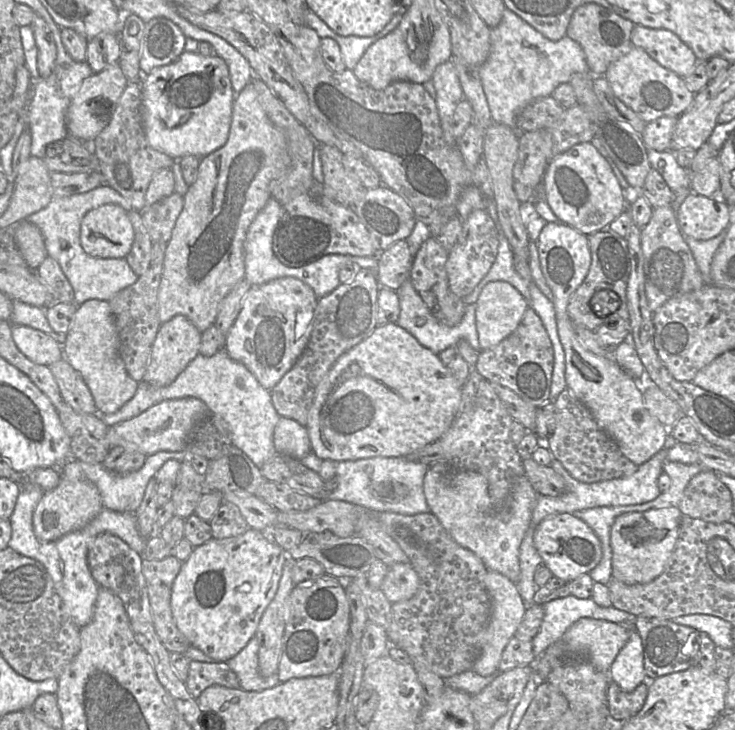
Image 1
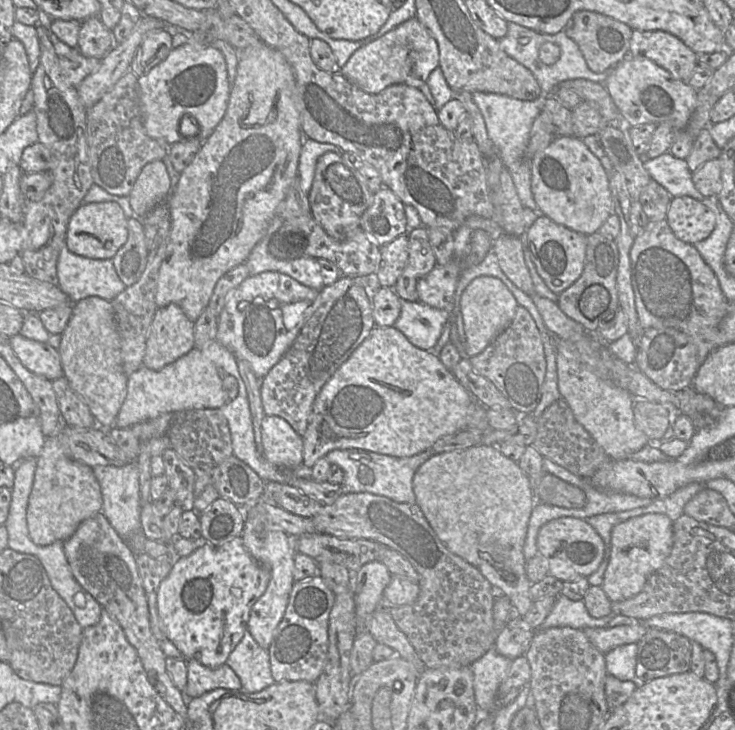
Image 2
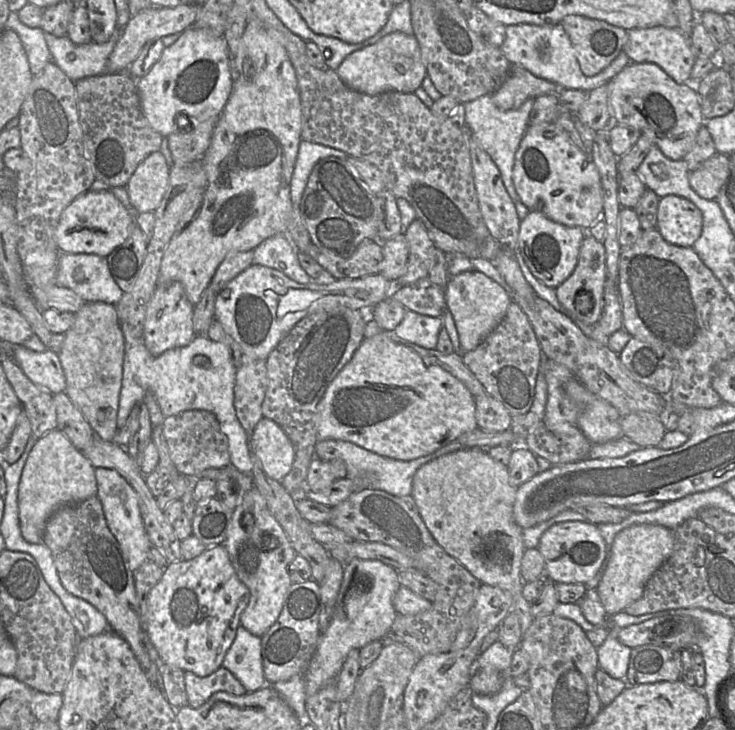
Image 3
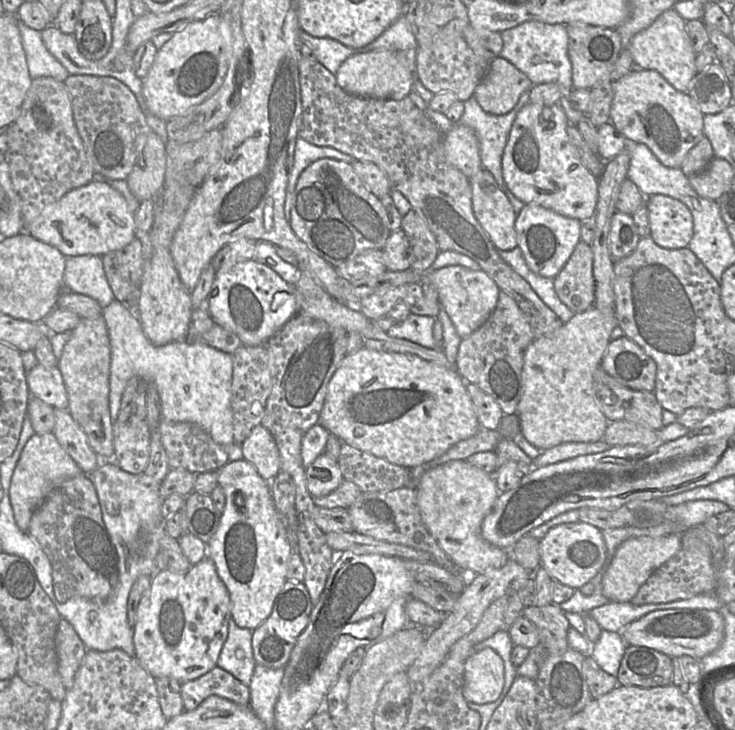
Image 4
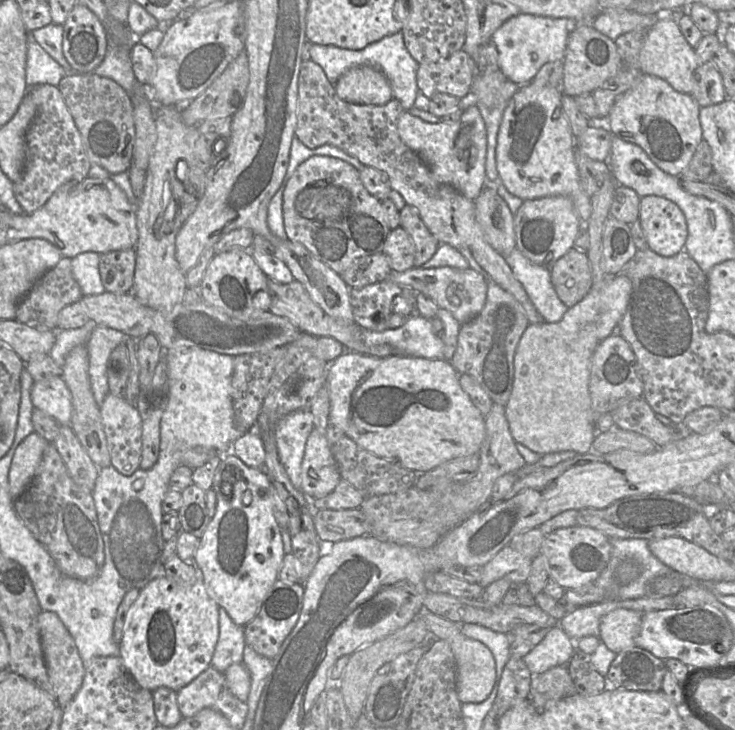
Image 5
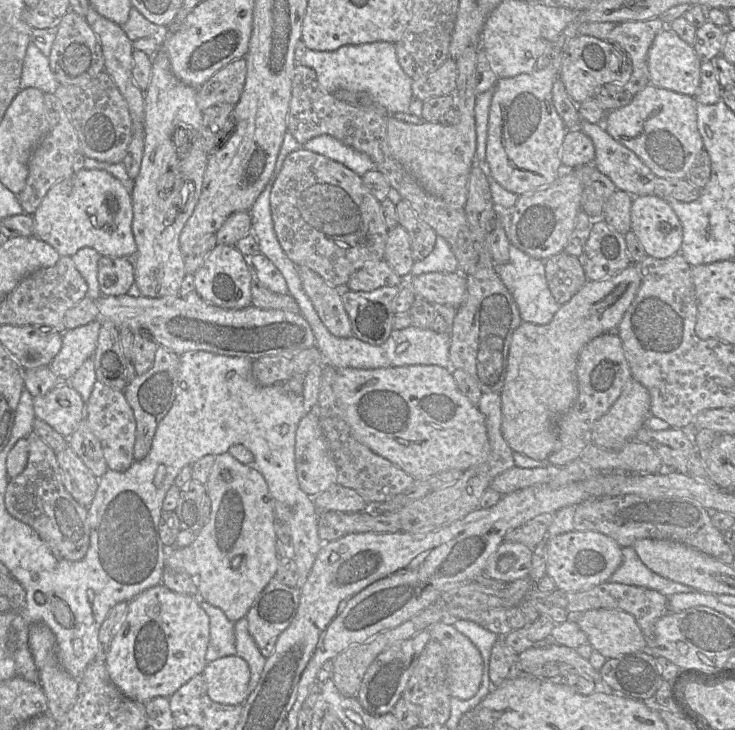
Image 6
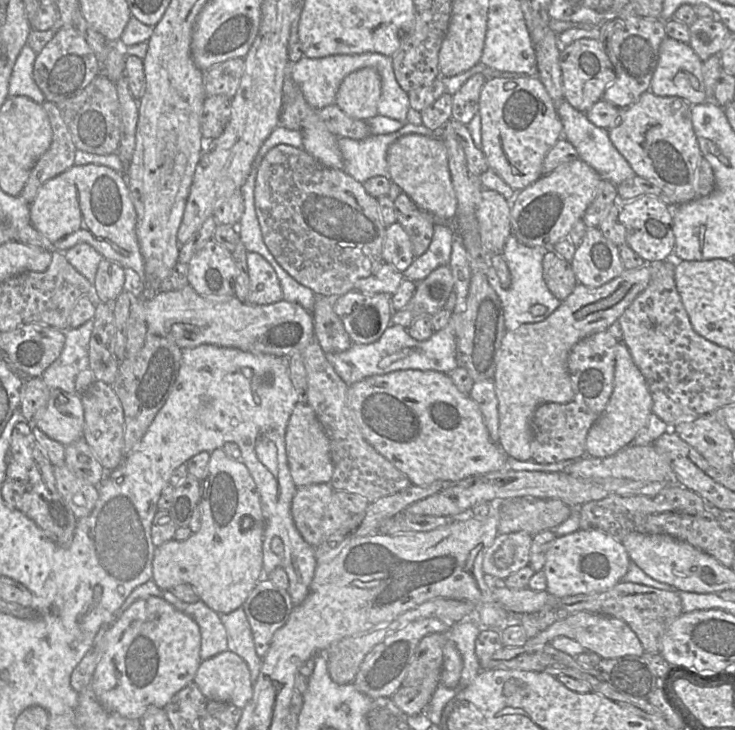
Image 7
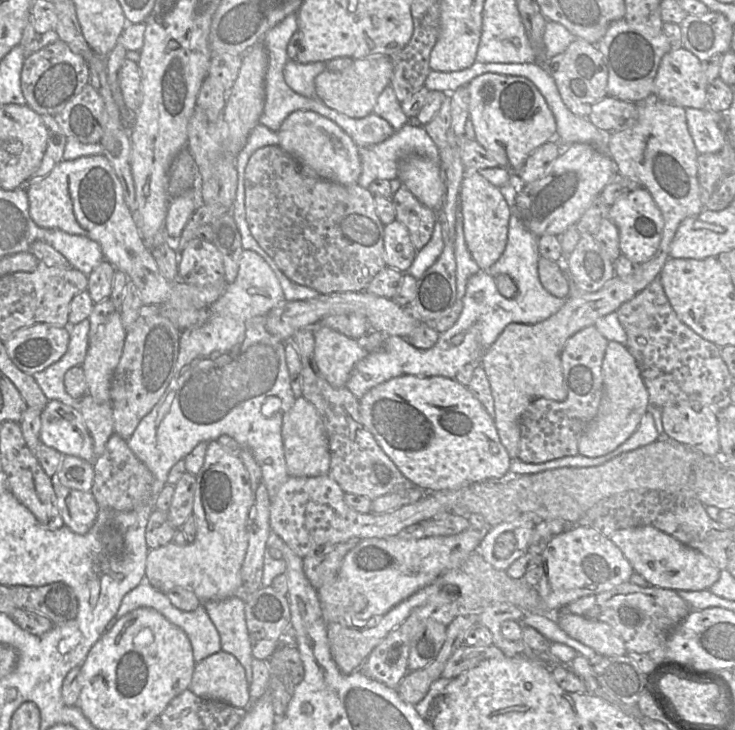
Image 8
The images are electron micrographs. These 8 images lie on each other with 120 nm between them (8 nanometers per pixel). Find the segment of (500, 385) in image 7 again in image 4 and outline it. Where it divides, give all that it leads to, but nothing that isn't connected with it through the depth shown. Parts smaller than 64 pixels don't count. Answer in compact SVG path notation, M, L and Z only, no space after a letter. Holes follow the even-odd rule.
M596 306L576 313L550 335L535 338L524 352L523 392L517 406L521 435L539 450L565 442L602 440L608 420L593 392L593 375L600 366L618 321L613 313L603 313Z

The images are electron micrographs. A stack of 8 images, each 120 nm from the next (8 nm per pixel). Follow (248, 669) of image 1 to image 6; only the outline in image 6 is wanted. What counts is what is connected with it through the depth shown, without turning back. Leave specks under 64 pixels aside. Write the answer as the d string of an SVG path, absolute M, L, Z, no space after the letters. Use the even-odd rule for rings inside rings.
M201 602L210 619L210 640L206 653L206 664L226 656L236 655L234 623L225 613L207 602Z

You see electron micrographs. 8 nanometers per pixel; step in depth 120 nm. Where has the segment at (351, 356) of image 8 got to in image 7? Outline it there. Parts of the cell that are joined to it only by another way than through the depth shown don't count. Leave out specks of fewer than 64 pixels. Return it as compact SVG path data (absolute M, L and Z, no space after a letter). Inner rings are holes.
M316 296L312 312L314 337L325 354L340 353L352 345L341 319L333 309L333 298L336 297Z

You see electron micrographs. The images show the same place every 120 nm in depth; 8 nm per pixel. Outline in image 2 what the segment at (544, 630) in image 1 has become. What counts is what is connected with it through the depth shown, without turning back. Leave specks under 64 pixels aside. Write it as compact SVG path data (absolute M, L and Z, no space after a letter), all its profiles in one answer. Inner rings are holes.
M559 595L538 629L565 626L576 629L605 627L613 616L615 615L611 612L607 616L594 618L588 613L583 600L573 601Z

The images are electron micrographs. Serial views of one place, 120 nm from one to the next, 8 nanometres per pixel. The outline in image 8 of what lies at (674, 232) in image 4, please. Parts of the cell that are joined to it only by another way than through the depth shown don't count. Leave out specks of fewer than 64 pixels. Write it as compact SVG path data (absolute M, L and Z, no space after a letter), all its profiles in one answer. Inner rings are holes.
M640 187L618 199L608 208L607 217L618 228L620 253L628 260L643 264L654 256L661 241L664 219L649 191Z

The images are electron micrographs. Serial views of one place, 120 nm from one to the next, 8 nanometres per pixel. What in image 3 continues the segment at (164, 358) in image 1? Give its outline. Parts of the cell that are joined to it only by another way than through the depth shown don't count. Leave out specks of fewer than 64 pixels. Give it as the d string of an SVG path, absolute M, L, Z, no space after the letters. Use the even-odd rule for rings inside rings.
M180 282L158 284L146 308L143 342L147 350L153 356L159 356L163 352L173 348L188 345L196 336L193 327L194 305L188 300L183 285Z

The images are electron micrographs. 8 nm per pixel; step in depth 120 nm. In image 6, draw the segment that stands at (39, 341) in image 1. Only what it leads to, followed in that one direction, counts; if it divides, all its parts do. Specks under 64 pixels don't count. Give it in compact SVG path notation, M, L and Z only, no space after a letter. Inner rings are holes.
M68 383L35 397L33 407L36 418L49 424L65 438L69 438L85 418L86 403Z

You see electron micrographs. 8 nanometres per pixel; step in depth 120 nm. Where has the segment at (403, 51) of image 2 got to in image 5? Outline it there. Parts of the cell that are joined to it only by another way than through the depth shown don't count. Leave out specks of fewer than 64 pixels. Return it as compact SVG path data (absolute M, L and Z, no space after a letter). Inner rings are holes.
M369 66L348 70L334 86L337 96L351 104L384 105L393 99L387 78L381 71Z

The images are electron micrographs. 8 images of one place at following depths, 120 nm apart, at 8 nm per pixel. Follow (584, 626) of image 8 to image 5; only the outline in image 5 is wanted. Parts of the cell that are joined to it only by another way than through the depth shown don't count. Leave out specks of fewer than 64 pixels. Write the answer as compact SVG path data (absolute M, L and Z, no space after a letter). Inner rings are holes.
M626 608L610 611L600 620L600 641L616 654L635 646L635 638L642 624L642 614Z

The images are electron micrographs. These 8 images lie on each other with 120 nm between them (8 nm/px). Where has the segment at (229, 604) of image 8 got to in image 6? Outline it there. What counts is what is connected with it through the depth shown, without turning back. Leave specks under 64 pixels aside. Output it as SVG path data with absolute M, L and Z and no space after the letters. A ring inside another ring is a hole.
M246 617L234 623L234 631L236 638L236 655L244 659L250 667L249 693L251 693L256 689L259 683L267 658L261 654L255 640L251 636Z

